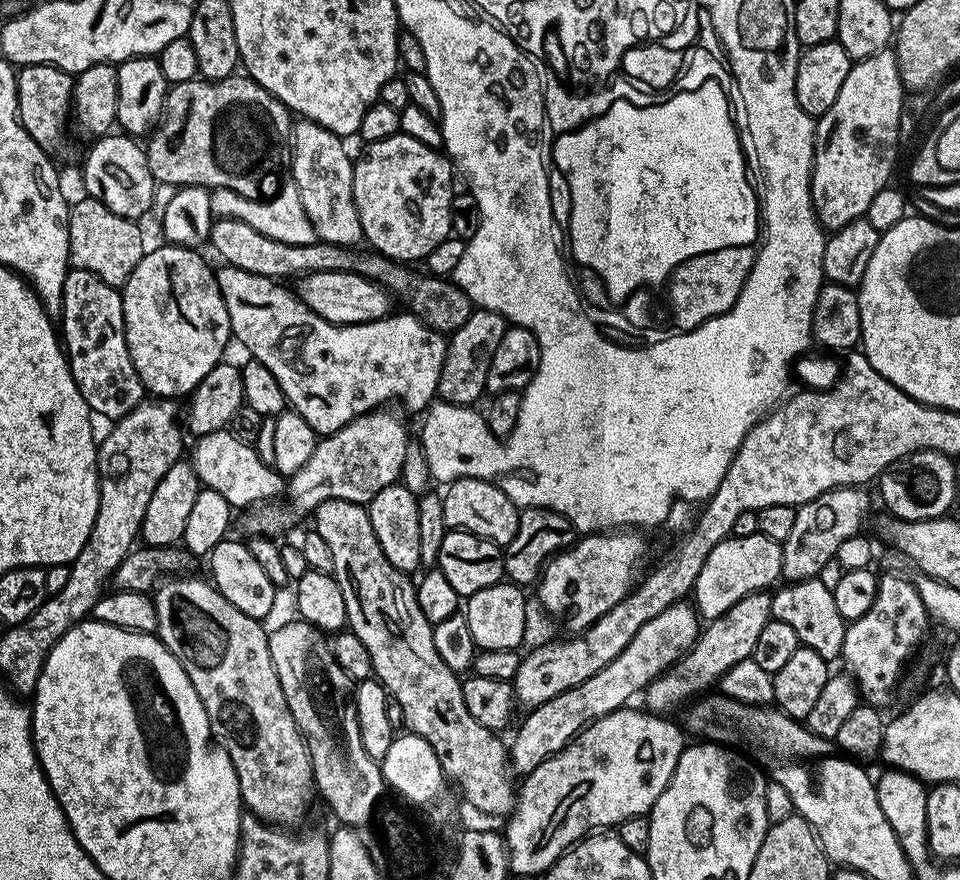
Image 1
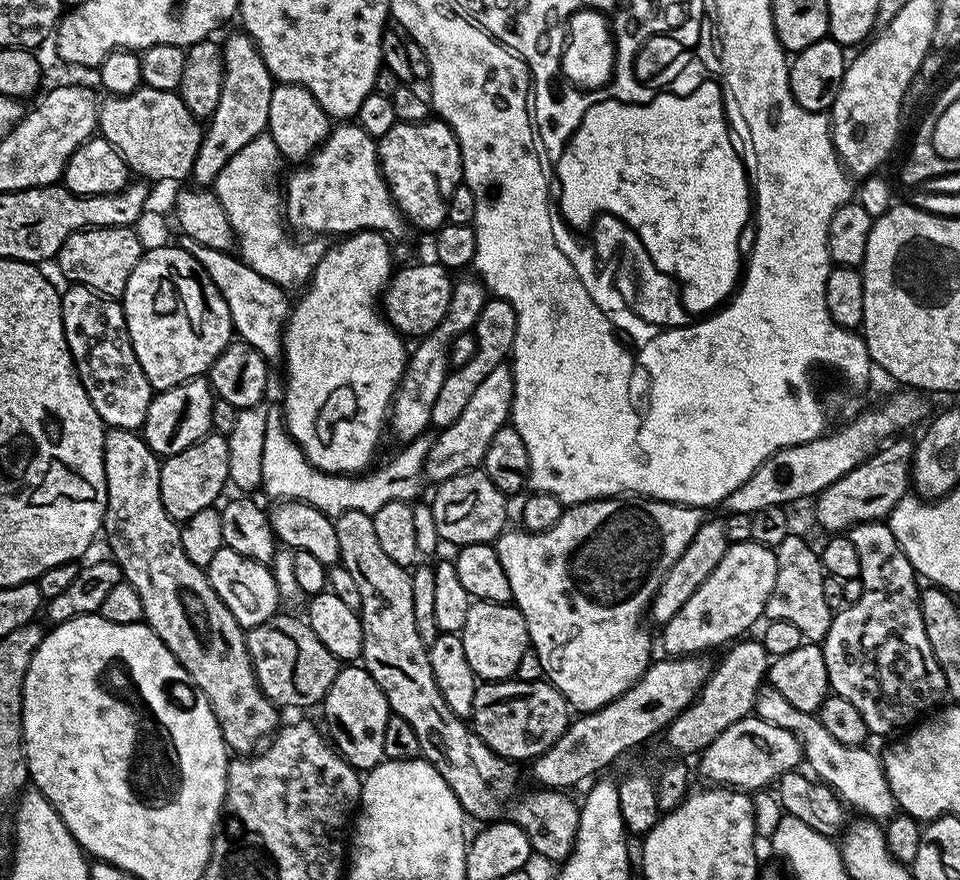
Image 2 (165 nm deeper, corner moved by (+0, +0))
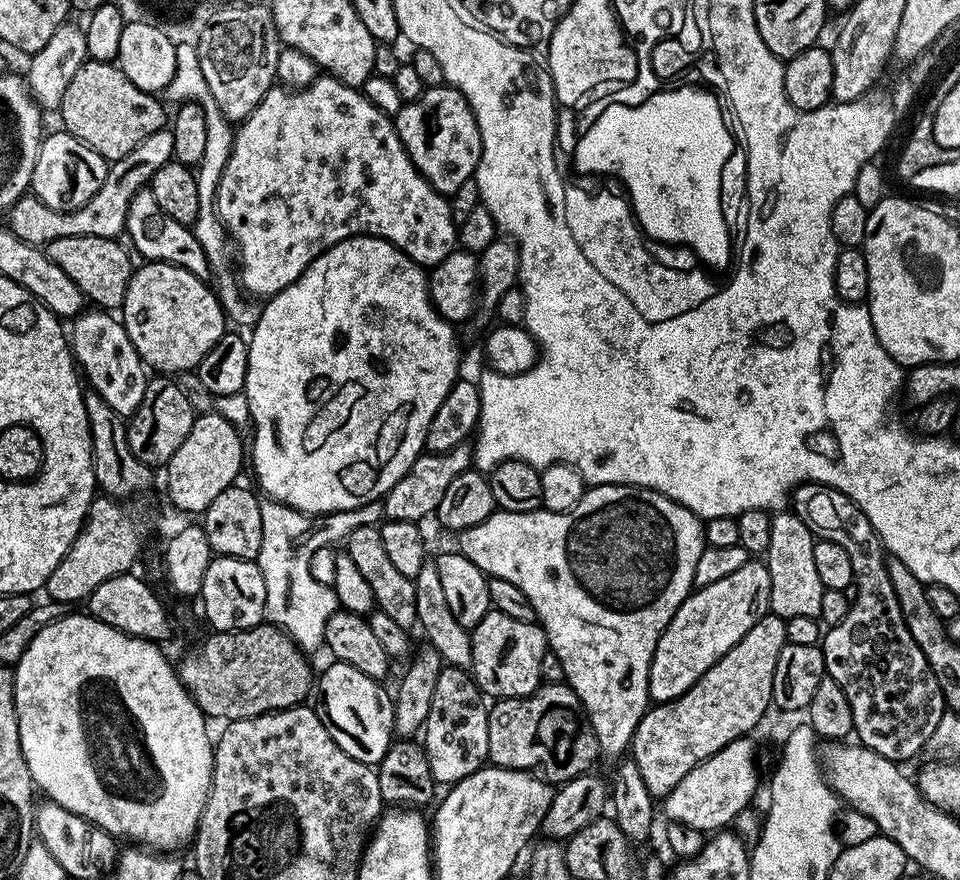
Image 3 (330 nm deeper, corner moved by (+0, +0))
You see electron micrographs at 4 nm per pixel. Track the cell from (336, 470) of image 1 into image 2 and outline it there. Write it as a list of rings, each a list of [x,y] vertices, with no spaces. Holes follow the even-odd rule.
[[[469,274],[461,280],[459,277],[452,285],[446,318],[442,318],[442,322],[438,322],[438,326],[430,334],[422,337],[416,349],[411,349],[404,378],[396,389],[396,395],[392,397],[390,409],[390,432],[393,432],[400,442],[417,440],[429,431],[434,401],[438,398],[438,390],[442,390],[442,382],[446,382],[450,371],[453,339],[461,336],[463,332],[472,332],[475,329],[478,314],[482,314],[482,306],[486,306],[489,298],[490,293],[479,276]]]

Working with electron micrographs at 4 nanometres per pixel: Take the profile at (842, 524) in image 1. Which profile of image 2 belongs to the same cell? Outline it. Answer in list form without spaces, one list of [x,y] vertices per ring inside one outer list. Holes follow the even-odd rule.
[[[892,438],[879,447],[868,460],[854,466],[844,477],[815,497],[816,520],[828,534],[847,533],[855,524],[887,521],[894,506],[909,495],[912,479],[912,455],[916,452],[915,443],[910,439]]]

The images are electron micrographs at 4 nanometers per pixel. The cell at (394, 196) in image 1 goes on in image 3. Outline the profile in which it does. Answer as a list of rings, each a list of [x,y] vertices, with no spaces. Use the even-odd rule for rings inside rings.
[[[425,88],[417,100],[404,103],[394,117],[396,133],[416,169],[442,195],[451,197],[462,182],[473,179],[480,161],[478,122],[457,88]]]

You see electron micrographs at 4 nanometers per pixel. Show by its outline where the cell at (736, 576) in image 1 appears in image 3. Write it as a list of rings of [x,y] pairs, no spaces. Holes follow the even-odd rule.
[[[749,558],[739,570],[734,570],[727,578],[710,582],[710,586],[696,588],[678,606],[674,618],[658,638],[654,658],[650,662],[648,695],[655,703],[664,704],[667,700],[678,698],[743,638],[769,611],[770,574],[767,563],[760,564],[756,558]]]

